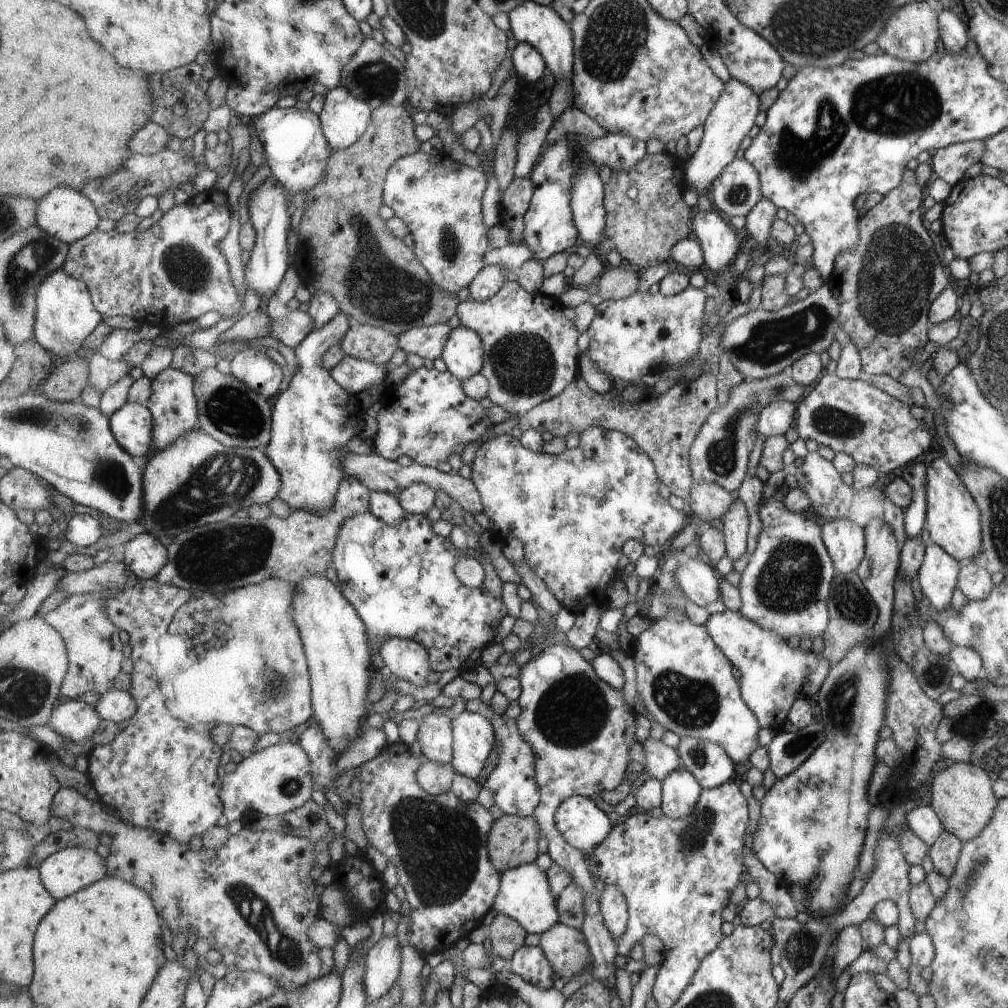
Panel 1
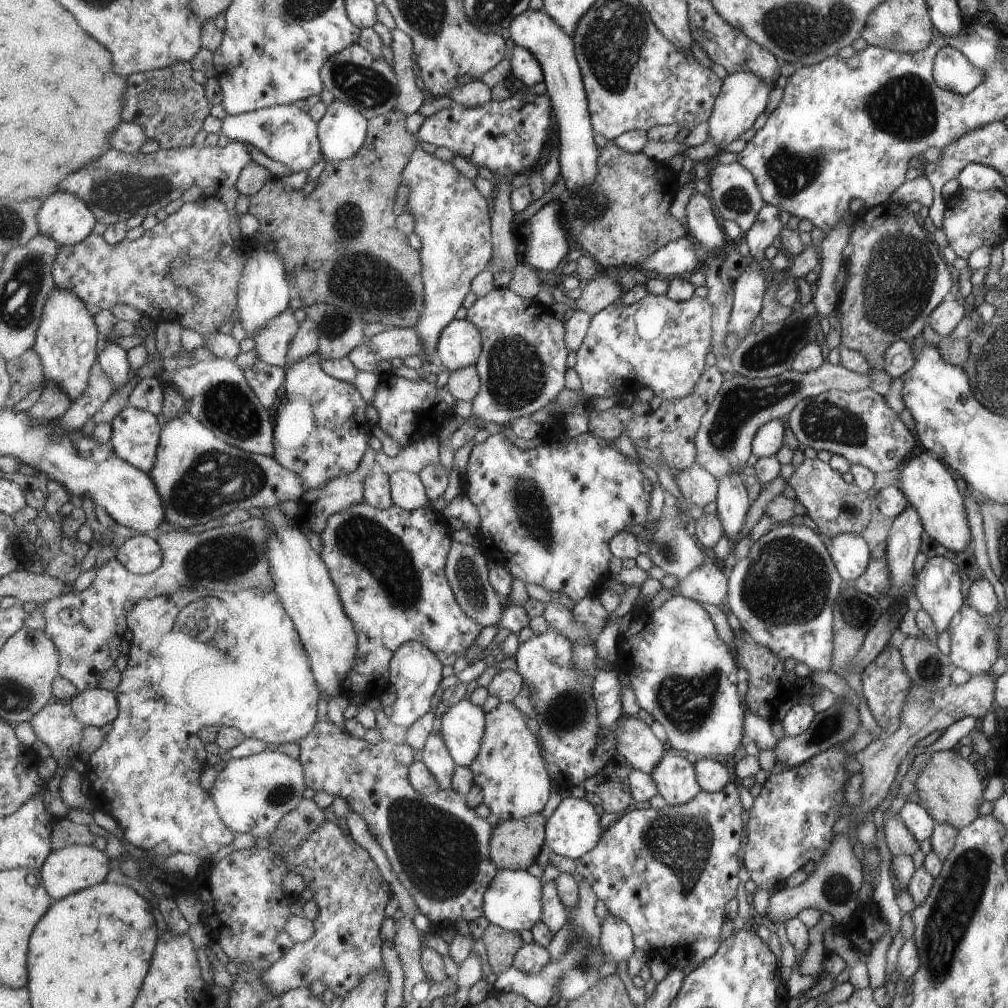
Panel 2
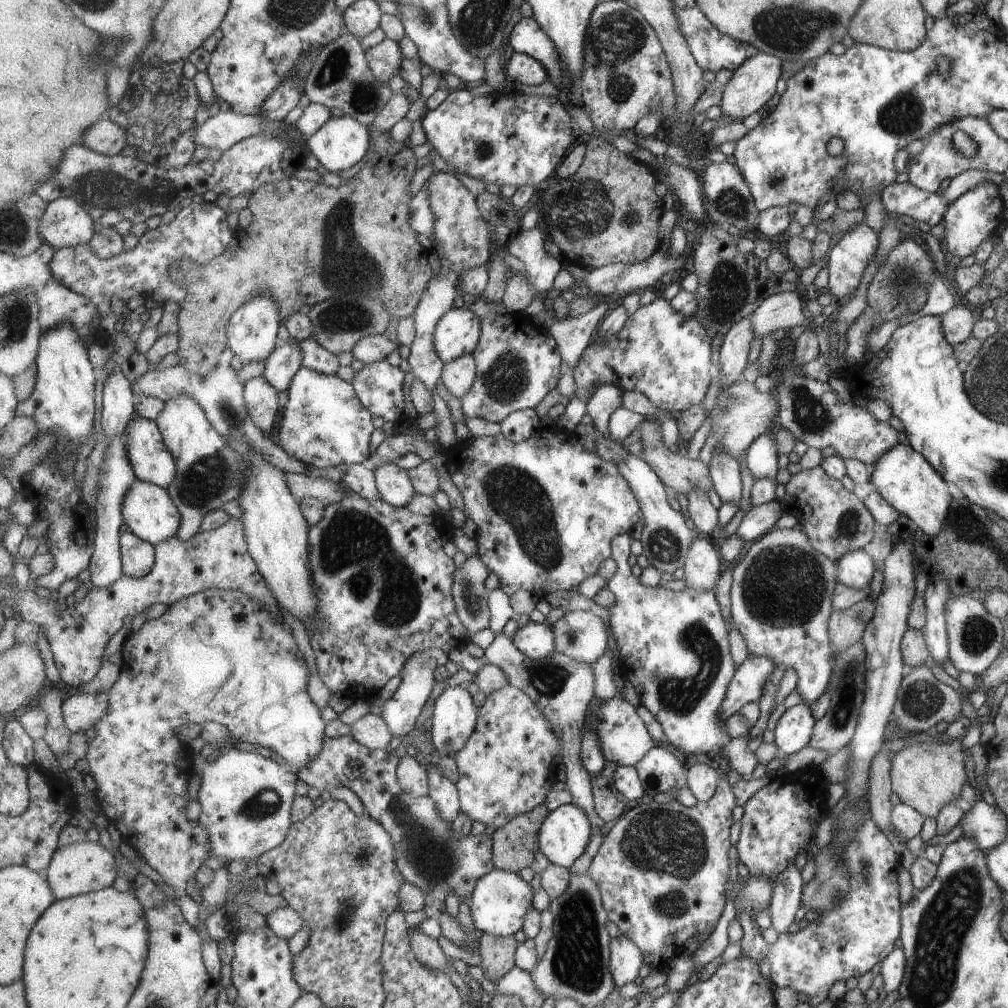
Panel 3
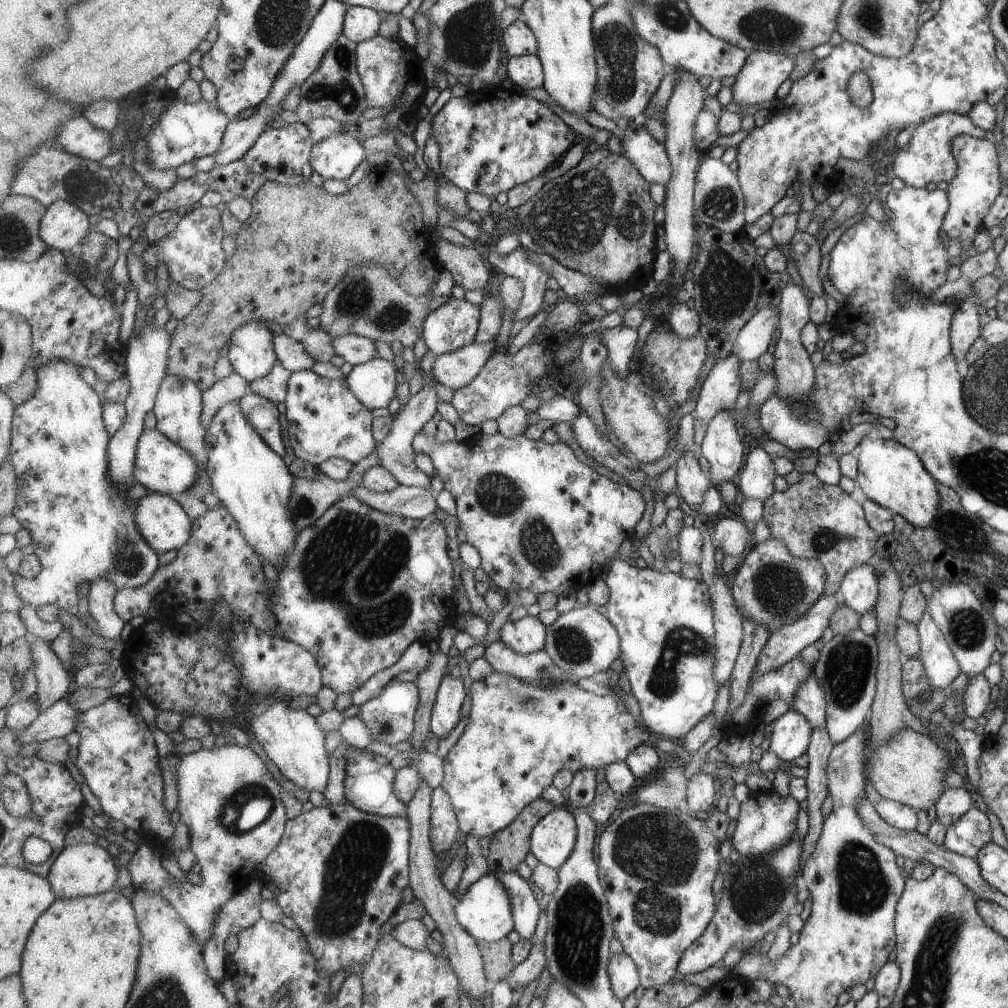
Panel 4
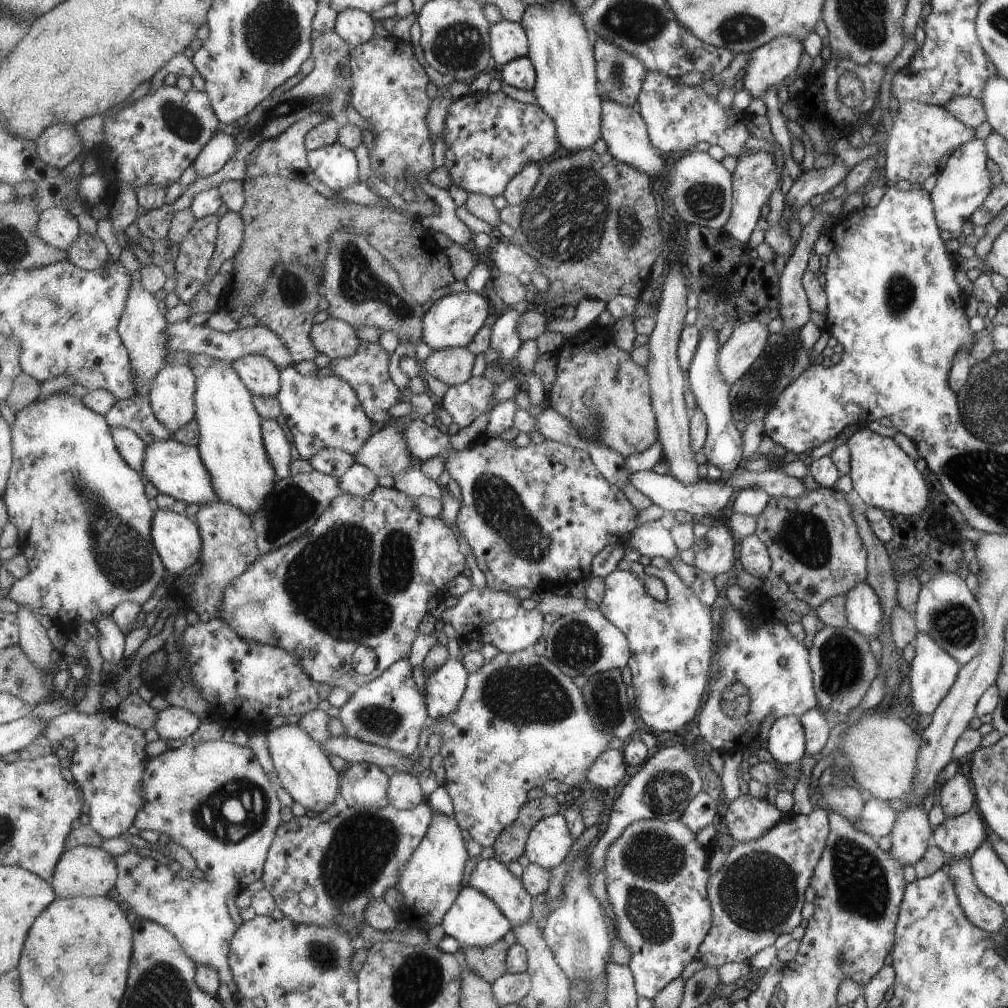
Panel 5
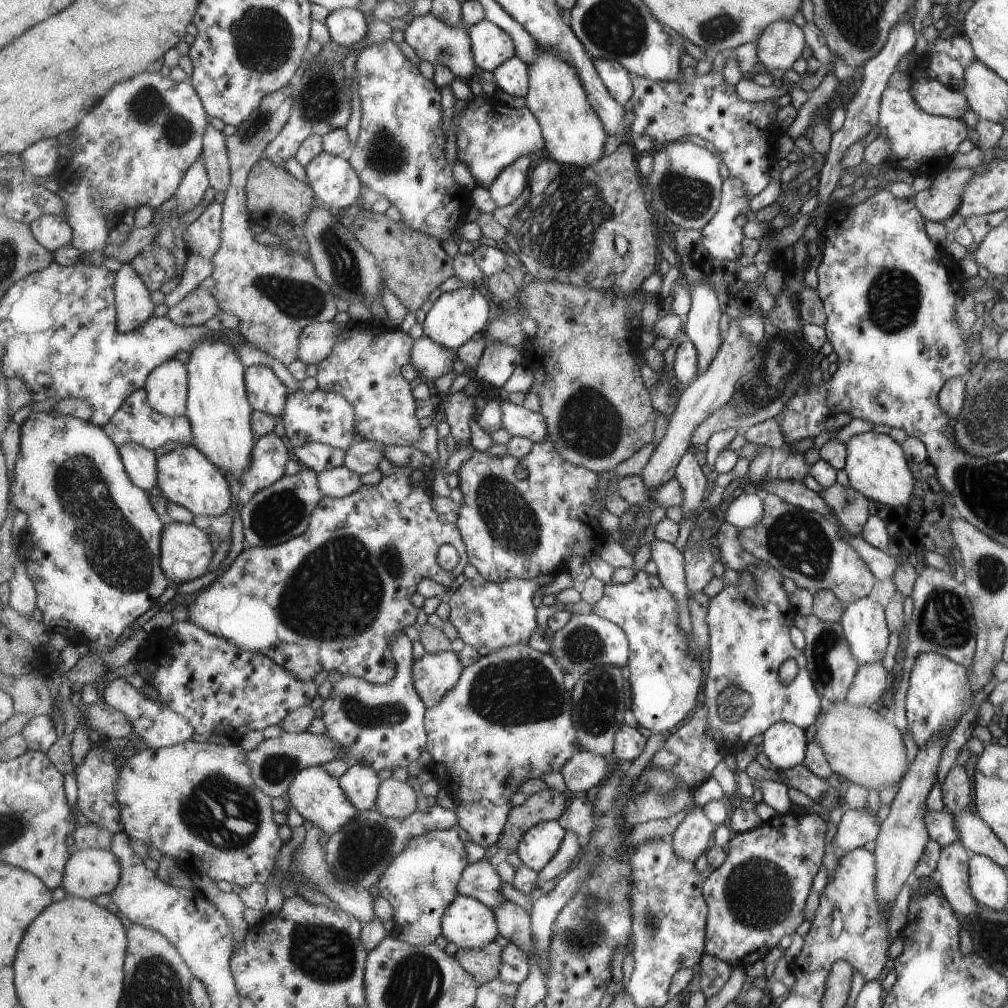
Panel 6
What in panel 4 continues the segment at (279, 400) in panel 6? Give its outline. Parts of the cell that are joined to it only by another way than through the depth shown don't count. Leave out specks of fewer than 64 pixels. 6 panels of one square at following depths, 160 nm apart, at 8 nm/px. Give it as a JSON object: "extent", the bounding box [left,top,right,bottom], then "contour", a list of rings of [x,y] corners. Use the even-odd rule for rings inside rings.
{"extent":[228,321,278,382],"contour":[[[251,321],[231,335],[228,358],[243,379],[253,382],[269,375],[278,361],[273,332],[267,321]]]}

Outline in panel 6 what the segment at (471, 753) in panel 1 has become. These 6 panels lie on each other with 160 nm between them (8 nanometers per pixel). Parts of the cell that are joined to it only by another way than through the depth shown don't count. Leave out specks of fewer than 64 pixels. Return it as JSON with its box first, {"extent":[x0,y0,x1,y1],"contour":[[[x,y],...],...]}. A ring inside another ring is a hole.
{"extent":[414,651,464,708],"contour":[[[453,651],[425,653],[414,664],[416,688],[427,708],[438,705],[461,680],[464,664]]]}

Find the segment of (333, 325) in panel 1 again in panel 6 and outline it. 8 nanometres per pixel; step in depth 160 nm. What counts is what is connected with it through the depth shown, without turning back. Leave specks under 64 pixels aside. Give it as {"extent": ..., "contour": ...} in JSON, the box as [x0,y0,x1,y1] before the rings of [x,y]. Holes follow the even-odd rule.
{"extent":[285,387,357,451],"contour":[[[319,387],[316,391],[290,392],[285,415],[285,438],[290,447],[297,447],[308,442],[327,443],[348,451],[354,444],[357,409],[346,396],[336,392],[327,392]]]}

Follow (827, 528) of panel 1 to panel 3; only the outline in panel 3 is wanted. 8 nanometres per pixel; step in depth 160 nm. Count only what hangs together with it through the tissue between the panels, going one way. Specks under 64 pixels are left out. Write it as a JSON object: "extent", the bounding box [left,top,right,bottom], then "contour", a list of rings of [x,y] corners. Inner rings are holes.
{"extent":[835,548,875,589],"contour":[[[862,548],[847,552],[835,563],[837,582],[854,589],[868,586],[875,570],[873,560]]]}

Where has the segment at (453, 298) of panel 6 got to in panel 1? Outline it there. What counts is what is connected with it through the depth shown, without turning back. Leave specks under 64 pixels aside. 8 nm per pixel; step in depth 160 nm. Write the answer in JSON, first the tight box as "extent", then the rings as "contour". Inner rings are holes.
{"extent":[442,324,486,380],"contour":[[[461,324],[455,327],[442,354],[446,369],[463,380],[481,373],[486,359],[483,341],[477,331]]]}

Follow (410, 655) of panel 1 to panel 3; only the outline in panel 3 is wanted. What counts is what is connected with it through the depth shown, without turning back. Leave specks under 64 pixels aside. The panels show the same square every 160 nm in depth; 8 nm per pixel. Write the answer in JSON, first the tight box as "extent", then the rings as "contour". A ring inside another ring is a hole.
{"extent":[381,649,449,737],"contour":[[[427,649],[425,651],[417,651],[406,662],[406,666],[400,672],[401,682],[392,697],[381,705],[381,716],[387,721],[394,737],[407,736],[416,728],[419,714],[423,710],[423,706],[427,704],[437,679],[435,673],[439,667],[445,666],[449,662],[449,653],[443,649]]]}

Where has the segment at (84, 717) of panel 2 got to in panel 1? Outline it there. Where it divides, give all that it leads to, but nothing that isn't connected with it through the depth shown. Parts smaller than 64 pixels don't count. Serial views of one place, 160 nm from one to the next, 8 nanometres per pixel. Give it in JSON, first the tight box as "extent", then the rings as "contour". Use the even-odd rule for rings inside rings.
{"extent":[94,688,138,724],"contour":[[[117,688],[103,693],[94,705],[104,720],[112,720],[117,724],[128,721],[138,711],[136,698],[126,690]]]}

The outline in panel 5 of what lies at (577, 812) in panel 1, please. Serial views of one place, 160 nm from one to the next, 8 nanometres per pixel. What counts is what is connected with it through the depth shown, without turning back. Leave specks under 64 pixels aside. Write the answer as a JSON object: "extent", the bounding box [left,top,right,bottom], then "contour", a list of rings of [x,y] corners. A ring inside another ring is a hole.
{"extent":[526,812,574,869],"contour":[[[563,812],[540,820],[526,846],[526,855],[531,863],[546,869],[559,866],[571,852],[574,836]]]}

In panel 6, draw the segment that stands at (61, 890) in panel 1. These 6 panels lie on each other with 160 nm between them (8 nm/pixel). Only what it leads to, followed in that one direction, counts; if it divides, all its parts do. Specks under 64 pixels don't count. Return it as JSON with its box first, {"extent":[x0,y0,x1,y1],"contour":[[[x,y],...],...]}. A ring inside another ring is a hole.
{"extent":[62,850,122,899],"contour":[[[77,850],[66,864],[62,886],[71,897],[94,899],[111,894],[122,879],[122,862],[111,850]]]}

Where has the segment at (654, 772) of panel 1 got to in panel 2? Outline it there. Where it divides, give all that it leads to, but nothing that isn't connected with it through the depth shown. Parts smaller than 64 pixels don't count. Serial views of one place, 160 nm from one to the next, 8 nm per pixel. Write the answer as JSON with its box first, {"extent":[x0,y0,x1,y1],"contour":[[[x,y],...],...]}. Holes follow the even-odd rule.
{"extent":[616,714,666,774],"contour":[[[623,714],[616,725],[618,754],[622,755],[635,769],[650,774],[662,760],[666,744],[661,744],[649,726],[635,714]]]}

